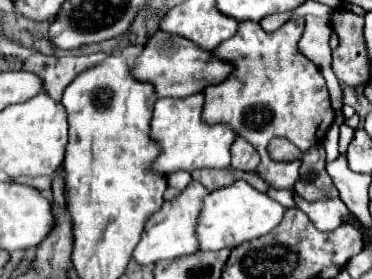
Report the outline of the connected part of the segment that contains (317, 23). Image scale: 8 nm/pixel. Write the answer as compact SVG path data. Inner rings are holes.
M305 17L305 33L299 41L299 51L311 59L323 73L327 81L327 89L331 93L331 105L335 111L341 111L341 87L339 81L331 69L331 47L329 47L329 37L331 37L331 27L327 21L319 17Z

